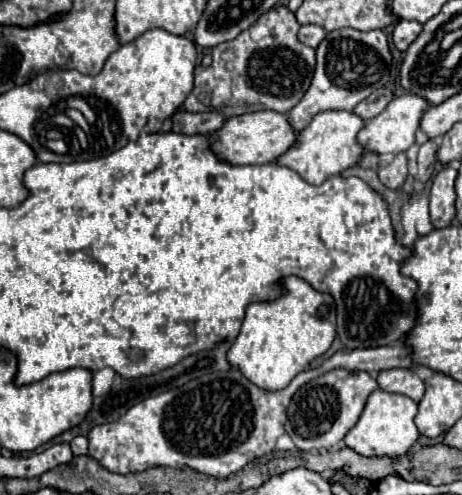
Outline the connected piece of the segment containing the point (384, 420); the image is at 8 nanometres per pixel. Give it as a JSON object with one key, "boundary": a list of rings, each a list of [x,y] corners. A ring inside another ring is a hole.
{"boundary":[[[377,388],[369,396],[359,422],[347,432],[345,444],[361,456],[391,456],[391,458],[403,456],[419,436],[417,426],[413,422],[415,414],[417,414],[417,402],[413,402],[409,396],[391,394]]]}

